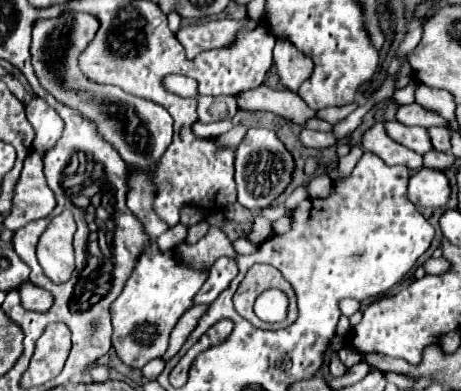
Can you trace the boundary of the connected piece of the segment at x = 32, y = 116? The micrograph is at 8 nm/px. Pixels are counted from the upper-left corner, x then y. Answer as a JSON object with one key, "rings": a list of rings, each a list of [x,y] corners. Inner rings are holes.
{"rings":[[[33,97],[27,105],[27,119],[35,129],[33,151],[43,157],[59,141],[63,133],[63,121],[57,111],[47,105],[41,97]]]}

